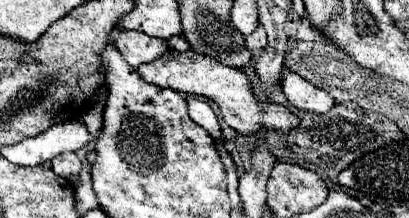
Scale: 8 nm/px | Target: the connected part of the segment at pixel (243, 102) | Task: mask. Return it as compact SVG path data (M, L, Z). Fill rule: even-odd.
M169 48L167 56L161 56L155 62L139 66L139 74L151 84L159 84L163 88L173 88L179 92L209 98L211 102L215 102L221 108L221 116L227 122L227 126L231 126L239 134L255 134L261 130L289 132L289 130L295 130L301 122L295 114L289 112L289 108L269 102L263 96L257 96L251 88L251 80L245 76L243 70L223 66L215 58L197 54L193 50L187 50L181 54L173 48Z

